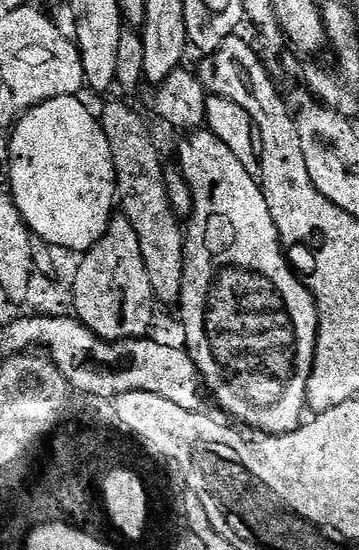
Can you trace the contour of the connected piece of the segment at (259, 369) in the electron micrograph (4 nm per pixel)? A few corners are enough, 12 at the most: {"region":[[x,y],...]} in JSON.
{"region":[[208,131],[181,325],[242,426],[303,423],[317,304],[258,178]]}

